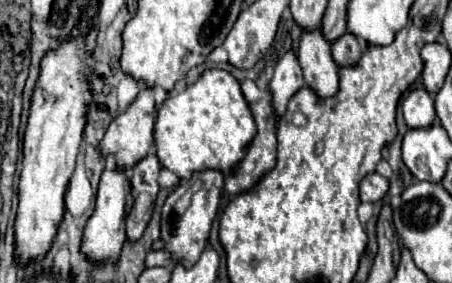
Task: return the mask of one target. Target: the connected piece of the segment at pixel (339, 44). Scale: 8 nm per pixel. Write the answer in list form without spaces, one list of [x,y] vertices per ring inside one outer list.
[[[345,34],[341,36],[337,42],[333,42],[331,50],[333,50],[333,60],[337,66],[347,68],[347,66],[355,66],[363,54],[361,50],[361,42],[353,36],[353,34]]]

